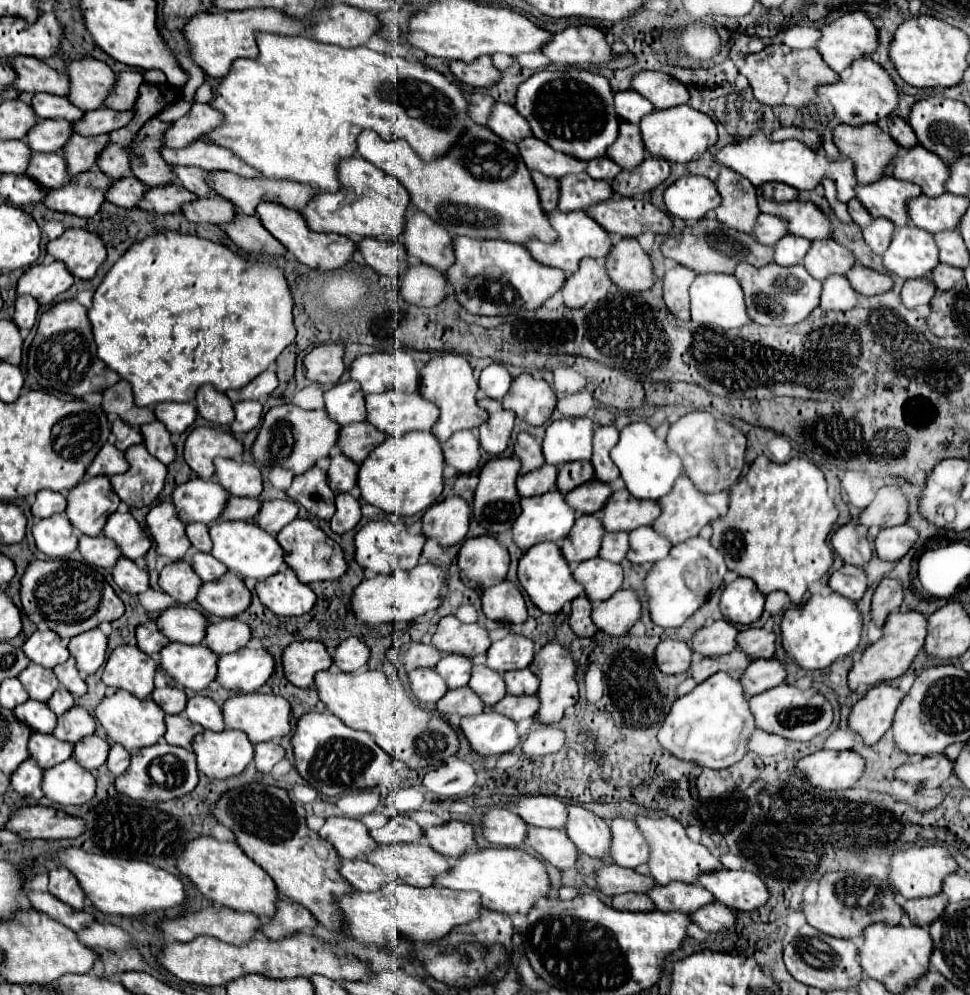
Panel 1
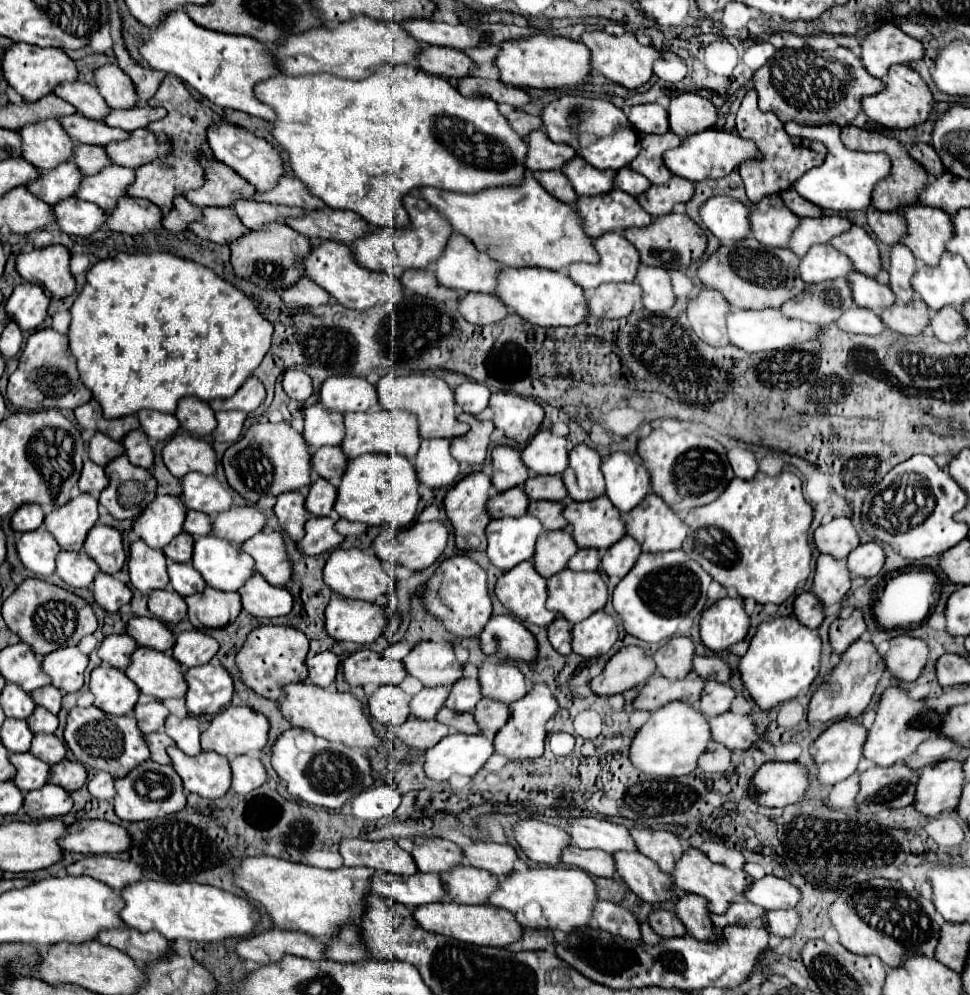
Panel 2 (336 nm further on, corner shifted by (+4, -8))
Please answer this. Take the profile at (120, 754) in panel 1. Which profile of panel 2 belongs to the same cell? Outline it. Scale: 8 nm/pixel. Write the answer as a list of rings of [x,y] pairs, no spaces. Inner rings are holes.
[[[97,771],[87,787],[89,787],[89,793],[97,799],[113,799],[115,795],[115,779],[107,771]]]

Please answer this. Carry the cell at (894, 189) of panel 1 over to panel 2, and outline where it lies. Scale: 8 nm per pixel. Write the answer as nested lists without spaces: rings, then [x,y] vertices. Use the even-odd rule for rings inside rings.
[[[903,205],[899,211],[907,221],[907,233],[901,243],[911,249],[915,259],[927,265],[939,263],[939,255],[945,253],[945,243],[951,237],[949,215],[927,205]]]

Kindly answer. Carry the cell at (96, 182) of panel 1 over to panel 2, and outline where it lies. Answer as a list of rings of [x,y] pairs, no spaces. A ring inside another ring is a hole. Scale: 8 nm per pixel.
[[[119,197],[115,207],[111,207],[107,213],[107,221],[103,223],[111,231],[129,233],[129,235],[141,235],[145,231],[153,231],[161,223],[161,211],[147,199],[135,199],[135,197]]]

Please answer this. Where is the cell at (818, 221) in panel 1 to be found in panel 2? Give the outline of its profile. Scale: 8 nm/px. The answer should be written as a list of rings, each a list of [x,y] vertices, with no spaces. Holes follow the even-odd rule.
[[[851,225],[849,231],[833,237],[831,247],[841,251],[843,255],[847,255],[853,263],[853,269],[863,275],[875,277],[881,271],[879,249],[877,249],[875,241],[867,235],[867,231],[859,225]]]

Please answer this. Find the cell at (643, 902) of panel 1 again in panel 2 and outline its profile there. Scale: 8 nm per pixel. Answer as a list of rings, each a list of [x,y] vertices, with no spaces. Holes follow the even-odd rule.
[[[655,909],[649,913],[649,925],[659,937],[679,937],[685,935],[685,927],[679,923],[677,915],[665,909]]]

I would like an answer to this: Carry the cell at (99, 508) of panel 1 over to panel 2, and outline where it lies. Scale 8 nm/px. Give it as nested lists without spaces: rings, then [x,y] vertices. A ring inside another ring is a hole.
[[[81,493],[67,505],[53,509],[45,517],[45,527],[65,551],[81,551],[89,529],[97,523],[97,499],[91,493]]]

